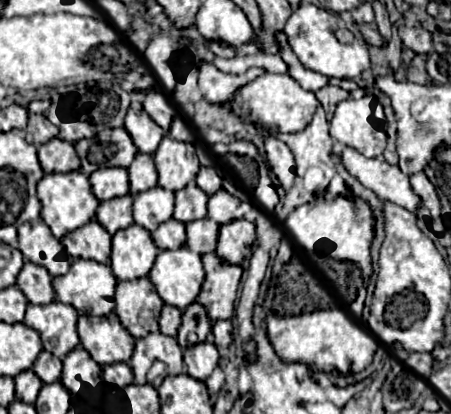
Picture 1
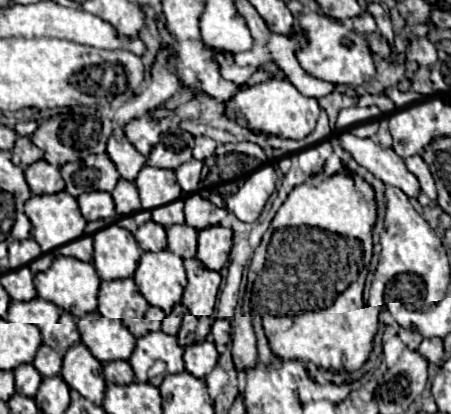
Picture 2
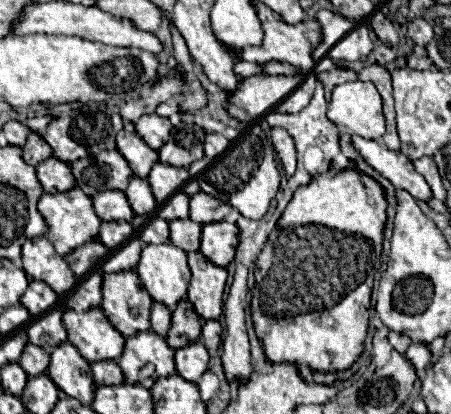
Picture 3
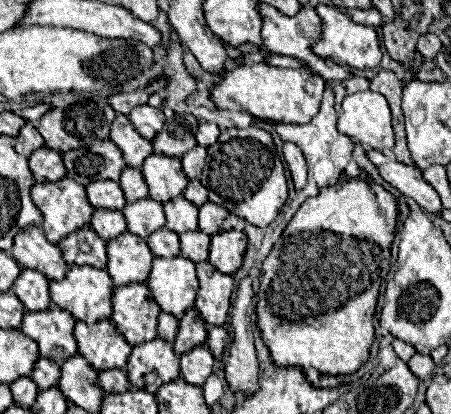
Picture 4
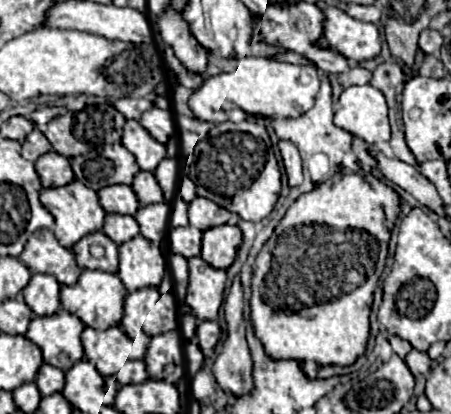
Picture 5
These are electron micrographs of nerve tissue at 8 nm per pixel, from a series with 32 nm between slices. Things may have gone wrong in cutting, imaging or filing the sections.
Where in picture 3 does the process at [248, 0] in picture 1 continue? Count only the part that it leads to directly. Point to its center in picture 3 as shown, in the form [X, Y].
[291, 43]

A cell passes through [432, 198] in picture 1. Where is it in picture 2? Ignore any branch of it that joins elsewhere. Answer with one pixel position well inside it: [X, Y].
[416, 164]

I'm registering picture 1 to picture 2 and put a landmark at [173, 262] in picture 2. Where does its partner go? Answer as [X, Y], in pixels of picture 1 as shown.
[191, 259]

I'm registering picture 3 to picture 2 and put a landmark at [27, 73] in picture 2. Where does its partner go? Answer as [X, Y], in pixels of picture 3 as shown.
[38, 71]

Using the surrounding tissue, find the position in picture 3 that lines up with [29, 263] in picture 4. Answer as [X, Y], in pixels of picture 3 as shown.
[38, 275]

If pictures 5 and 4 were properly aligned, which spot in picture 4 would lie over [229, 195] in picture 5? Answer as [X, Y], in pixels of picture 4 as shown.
[238, 200]

